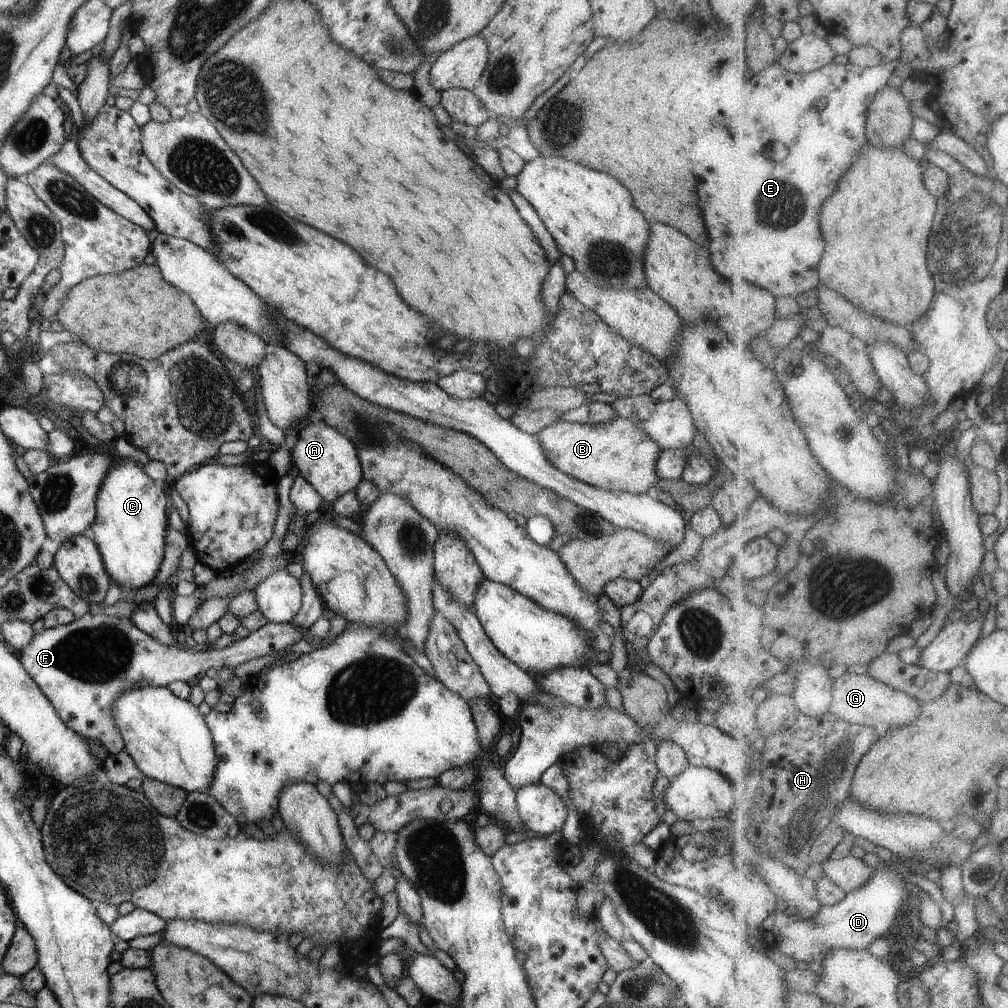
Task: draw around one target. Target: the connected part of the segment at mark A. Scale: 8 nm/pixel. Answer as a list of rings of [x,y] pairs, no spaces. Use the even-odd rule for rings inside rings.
[[[313,419],[312,422],[290,442],[291,460],[304,477],[326,502],[334,502],[341,494],[356,490],[362,478],[361,462],[357,446],[343,432]]]

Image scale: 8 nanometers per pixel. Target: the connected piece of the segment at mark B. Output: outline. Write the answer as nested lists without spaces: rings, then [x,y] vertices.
[[[618,416],[612,422],[599,425],[583,425],[560,419],[554,424],[540,429],[540,432],[534,436],[540,441],[544,456],[552,463],[552,466],[573,479],[603,491],[646,493],[648,488],[655,486],[660,480],[656,474],[657,456],[662,452],[660,446],[648,438],[648,435],[638,429],[636,425]]]

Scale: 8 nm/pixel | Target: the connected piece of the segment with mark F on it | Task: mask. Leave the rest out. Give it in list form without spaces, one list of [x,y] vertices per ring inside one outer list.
[[[88,611],[79,619],[75,618],[70,624],[44,629],[41,633],[35,634],[31,643],[23,648],[18,657],[24,670],[32,677],[32,680],[35,680],[44,696],[52,703],[60,720],[76,734],[91,742],[100,742],[110,754],[114,754],[125,748],[124,739],[113,717],[116,699],[122,693],[144,687],[167,687],[175,680],[188,682],[190,678],[204,676],[209,668],[220,670],[222,666],[226,666],[234,669],[238,664],[252,658],[286,650],[301,641],[304,634],[305,628],[292,621],[266,623],[262,628],[249,633],[243,640],[234,641],[223,649],[206,646],[199,652],[190,652],[190,649],[185,646],[166,645],[156,640],[156,637],[136,628],[128,617],[113,617]]]

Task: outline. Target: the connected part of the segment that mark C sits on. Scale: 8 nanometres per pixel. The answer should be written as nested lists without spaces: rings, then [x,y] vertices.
[[[122,458],[120,462],[114,461],[97,492],[96,516],[90,530],[94,532],[93,541],[102,555],[109,577],[126,590],[153,584],[160,568],[166,527],[170,524],[166,514],[169,483],[152,480],[144,472],[142,464],[131,458]]]

